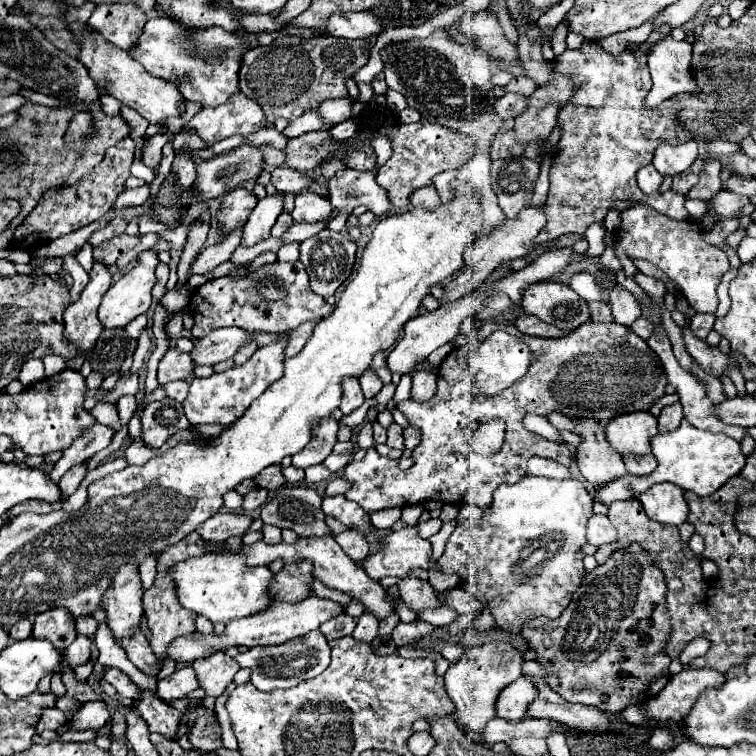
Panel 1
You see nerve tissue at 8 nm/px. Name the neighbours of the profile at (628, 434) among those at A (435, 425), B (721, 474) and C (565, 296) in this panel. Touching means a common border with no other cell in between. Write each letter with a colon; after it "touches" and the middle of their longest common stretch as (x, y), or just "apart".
A: touches (627, 413)
B: touches (651, 442)
C: apart

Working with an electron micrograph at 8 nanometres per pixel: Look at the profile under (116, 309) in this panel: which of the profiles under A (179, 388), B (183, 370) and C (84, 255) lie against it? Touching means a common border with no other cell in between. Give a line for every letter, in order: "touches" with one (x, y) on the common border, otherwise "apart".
A: apart
B: apart
C: apart

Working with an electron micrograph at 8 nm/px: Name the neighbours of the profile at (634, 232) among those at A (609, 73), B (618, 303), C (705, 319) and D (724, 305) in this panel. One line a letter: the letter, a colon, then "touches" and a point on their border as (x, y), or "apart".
A: touches (657, 210)
B: apart
C: touches (704, 312)
D: touches (716, 290)

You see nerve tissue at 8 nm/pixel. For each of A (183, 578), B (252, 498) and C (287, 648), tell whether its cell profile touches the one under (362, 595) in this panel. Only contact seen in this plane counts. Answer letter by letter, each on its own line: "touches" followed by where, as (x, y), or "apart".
A: touches (251, 565)
B: apart
C: apart

